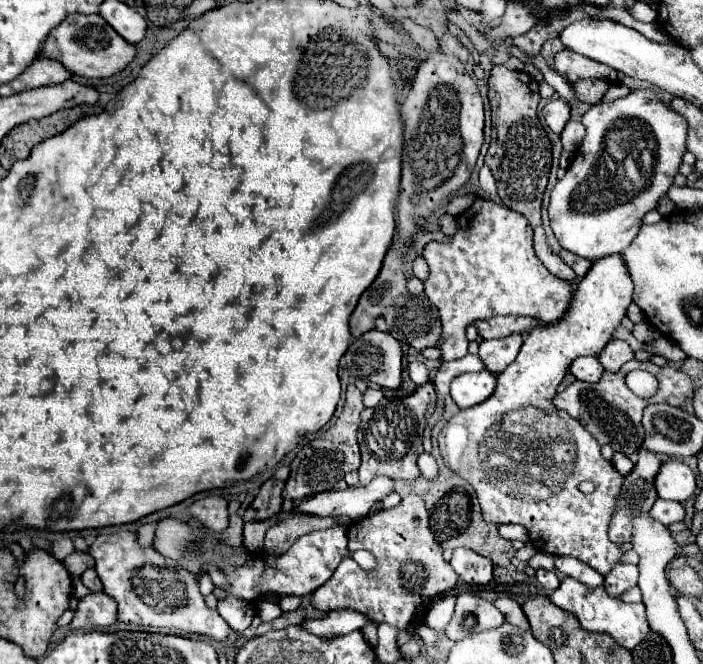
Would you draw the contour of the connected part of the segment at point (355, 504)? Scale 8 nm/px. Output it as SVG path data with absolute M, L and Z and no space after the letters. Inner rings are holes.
M374 477L366 487L348 487L346 491L324 491L304 499L294 511L320 515L320 517L338 517L346 515L352 521L366 517L372 505L380 503L386 495L394 491L394 479Z

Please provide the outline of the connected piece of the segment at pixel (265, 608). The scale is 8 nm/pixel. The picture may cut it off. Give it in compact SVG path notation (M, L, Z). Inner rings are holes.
M260 601L260 603L256 605L256 613L258 613L258 617L260 617L262 621L272 621L272 619L276 619L276 617L282 615L278 603L274 603L274 601Z

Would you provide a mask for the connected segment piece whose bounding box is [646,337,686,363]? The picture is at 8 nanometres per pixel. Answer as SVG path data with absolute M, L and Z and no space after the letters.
M658 337L658 339L652 339L652 341L646 341L646 345L650 345L654 355L662 355L672 363L686 359L686 353L668 337Z

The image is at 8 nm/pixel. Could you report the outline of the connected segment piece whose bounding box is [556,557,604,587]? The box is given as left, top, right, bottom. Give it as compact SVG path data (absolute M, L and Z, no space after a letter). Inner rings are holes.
M556 557L556 569L560 569L564 575L588 585L588 587L600 587L604 583L604 577L592 571L586 563L580 563L572 557Z

